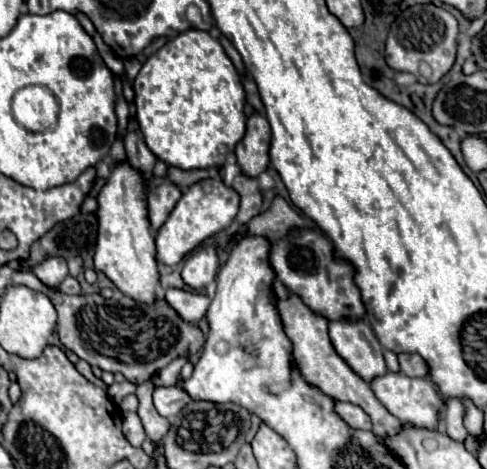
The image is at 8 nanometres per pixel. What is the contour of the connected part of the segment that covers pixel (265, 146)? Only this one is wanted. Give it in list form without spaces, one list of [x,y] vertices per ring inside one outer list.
[[[254,113],[246,123],[246,135],[236,145],[236,159],[246,177],[258,177],[270,163],[270,127],[266,117]]]

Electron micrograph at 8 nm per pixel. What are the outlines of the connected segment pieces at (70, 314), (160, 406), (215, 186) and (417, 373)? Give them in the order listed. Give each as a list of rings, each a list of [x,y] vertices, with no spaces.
[[[54,293],[50,299],[58,311],[56,329],[62,345],[90,365],[98,365],[102,371],[122,373],[134,385],[152,379],[152,375],[172,359],[196,353],[206,341],[200,327],[180,319],[164,299],[154,303],[136,303],[128,295],[104,299],[102,295],[64,293]]]
[[[174,385],[174,387],[156,387],[154,389],[154,407],[166,419],[176,417],[178,411],[188,401],[190,401],[190,395],[180,385]]]
[[[204,179],[194,183],[188,193],[182,195],[182,199],[176,203],[172,213],[168,215],[166,223],[158,229],[154,241],[156,241],[156,261],[164,265],[176,265],[182,261],[184,255],[188,255],[196,245],[200,245],[204,239],[212,237],[214,233],[226,229],[232,219],[238,213],[240,197],[234,189],[224,185],[222,179]]]
[[[400,353],[398,361],[400,361],[400,371],[408,377],[428,377],[430,375],[428,363],[418,353]]]

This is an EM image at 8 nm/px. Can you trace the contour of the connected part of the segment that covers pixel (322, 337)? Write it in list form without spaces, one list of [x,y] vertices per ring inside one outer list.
[[[290,295],[290,299],[286,301],[276,301],[278,305],[278,311],[280,311],[280,317],[282,317],[282,325],[284,325],[284,331],[288,335],[288,339],[292,341],[294,345],[294,361],[296,361],[296,367],[300,369],[300,373],[304,375],[304,379],[310,383],[310,385],[316,385],[320,387],[326,395],[330,395],[332,399],[336,401],[348,401],[348,403],[354,403],[358,407],[362,407],[374,427],[372,431],[380,437],[380,439],[388,439],[392,435],[398,435],[402,431],[402,421],[396,419],[378,399],[376,395],[372,393],[370,385],[366,381],[362,381],[350,367],[348,363],[334,351],[332,343],[330,343],[330,337],[328,337],[328,321],[322,319],[322,317],[316,317],[304,303],[298,295]]]

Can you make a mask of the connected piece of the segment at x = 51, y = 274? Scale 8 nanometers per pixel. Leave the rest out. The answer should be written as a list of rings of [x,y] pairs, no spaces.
[[[44,259],[44,263],[38,263],[32,271],[48,287],[60,285],[69,274],[64,259]]]

